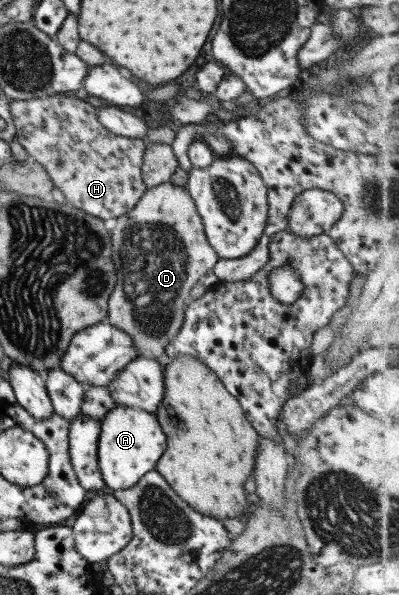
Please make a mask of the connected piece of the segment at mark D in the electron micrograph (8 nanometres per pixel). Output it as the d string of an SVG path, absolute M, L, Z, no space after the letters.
M169 181L147 188L134 208L108 229L116 285L107 303L106 323L128 334L137 356L163 359L165 345L182 328L190 289L217 263L187 190Z

